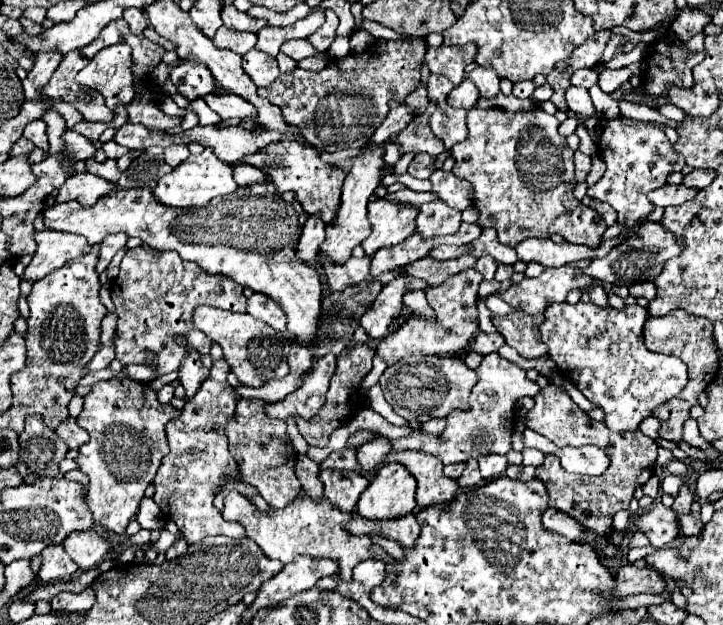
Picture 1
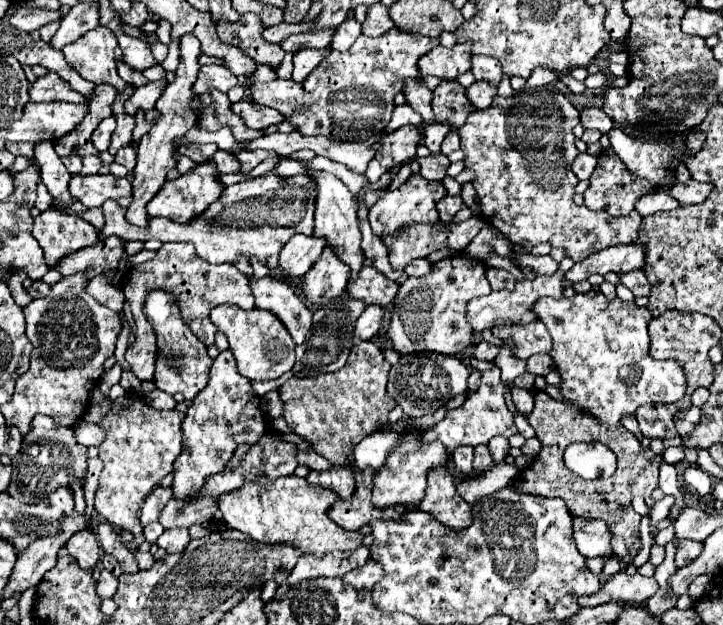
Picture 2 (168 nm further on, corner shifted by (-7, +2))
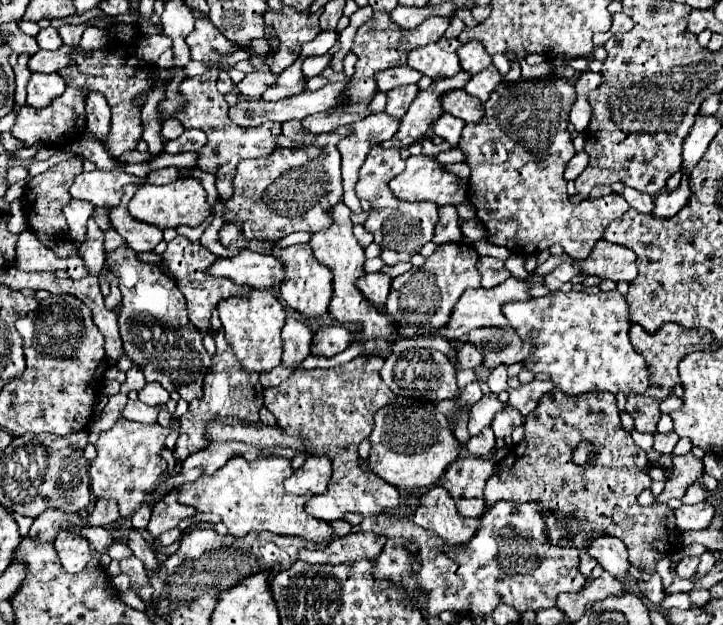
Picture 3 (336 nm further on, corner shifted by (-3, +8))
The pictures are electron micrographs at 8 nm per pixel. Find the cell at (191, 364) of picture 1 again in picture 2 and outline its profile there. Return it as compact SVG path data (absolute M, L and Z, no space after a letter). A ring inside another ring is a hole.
M152 290L144 302L144 314L152 328L156 328L156 372L154 382L160 390L168 394L182 394L186 400L192 400L206 384L208 384L208 370L212 366L212 358L206 352L206 346L192 334L192 330L180 318L180 310L176 310L176 298L166 290ZM172 362L178 370L172 370Z

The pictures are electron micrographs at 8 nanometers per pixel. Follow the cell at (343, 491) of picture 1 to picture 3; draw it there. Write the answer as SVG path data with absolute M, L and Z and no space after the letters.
M306 456L302 468L298 468L284 484L290 494L324 494L332 478L332 464L326 456Z

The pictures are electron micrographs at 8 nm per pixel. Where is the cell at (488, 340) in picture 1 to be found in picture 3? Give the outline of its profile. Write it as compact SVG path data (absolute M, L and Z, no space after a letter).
M466 342L460 350L458 350L458 356L456 360L460 362L462 368L476 368L482 364L482 354L478 352L478 348L470 342Z

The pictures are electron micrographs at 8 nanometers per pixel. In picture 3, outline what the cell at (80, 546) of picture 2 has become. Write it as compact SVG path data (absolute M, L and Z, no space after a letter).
M66 530L58 532L54 548L66 572L82 572L86 564L92 560L92 550L88 540L74 532L66 532Z

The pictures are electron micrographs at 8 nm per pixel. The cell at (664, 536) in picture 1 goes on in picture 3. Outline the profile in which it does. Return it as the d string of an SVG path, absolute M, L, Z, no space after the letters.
M684 556L680 562L678 562L678 566L676 566L676 570L678 570L678 576L680 578L690 578L694 572L696 572L696 566L700 564L700 558L698 556Z

